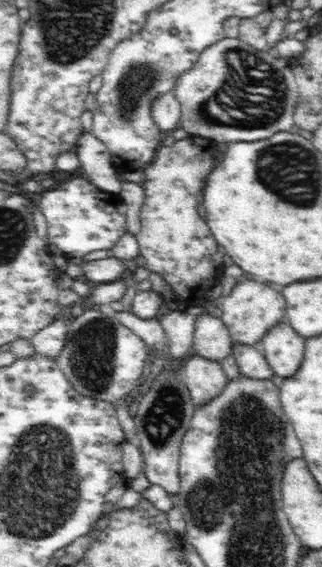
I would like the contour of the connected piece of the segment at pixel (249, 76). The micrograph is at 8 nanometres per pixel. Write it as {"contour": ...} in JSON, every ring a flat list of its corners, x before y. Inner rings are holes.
{"contour":[[222,37,204,49,194,66,175,78,171,93,180,103,179,127,189,134,213,141,259,141,280,131,294,131,293,112,299,99,294,69,284,57,272,57,267,51,246,44,240,37]]}

